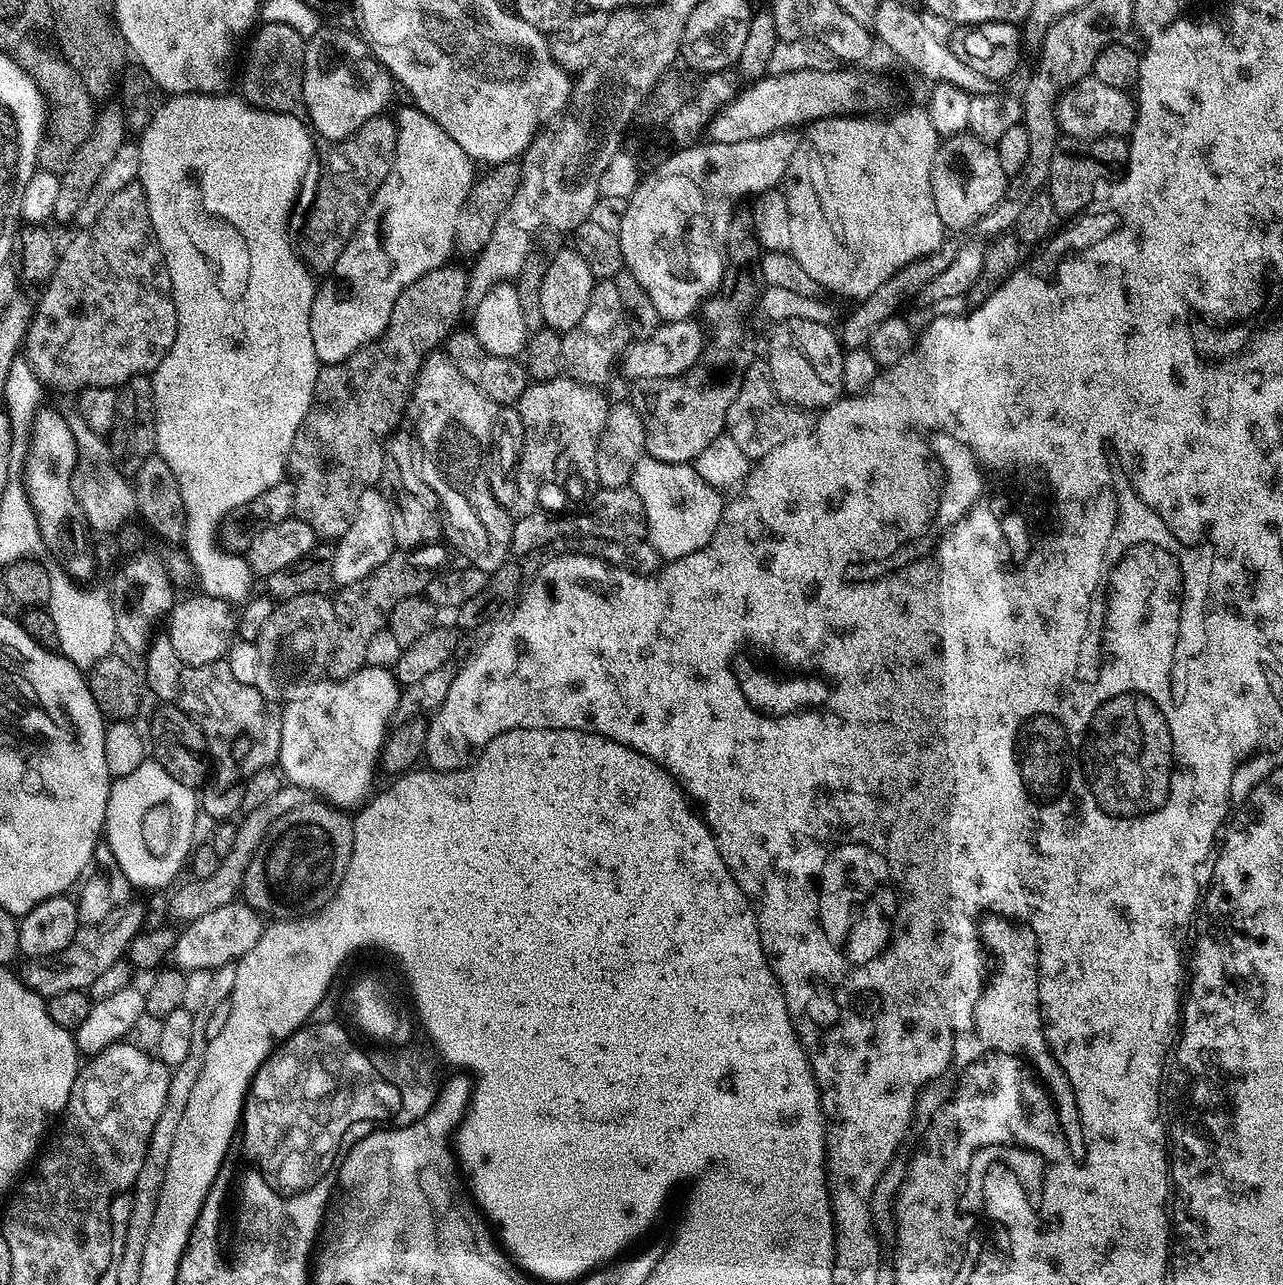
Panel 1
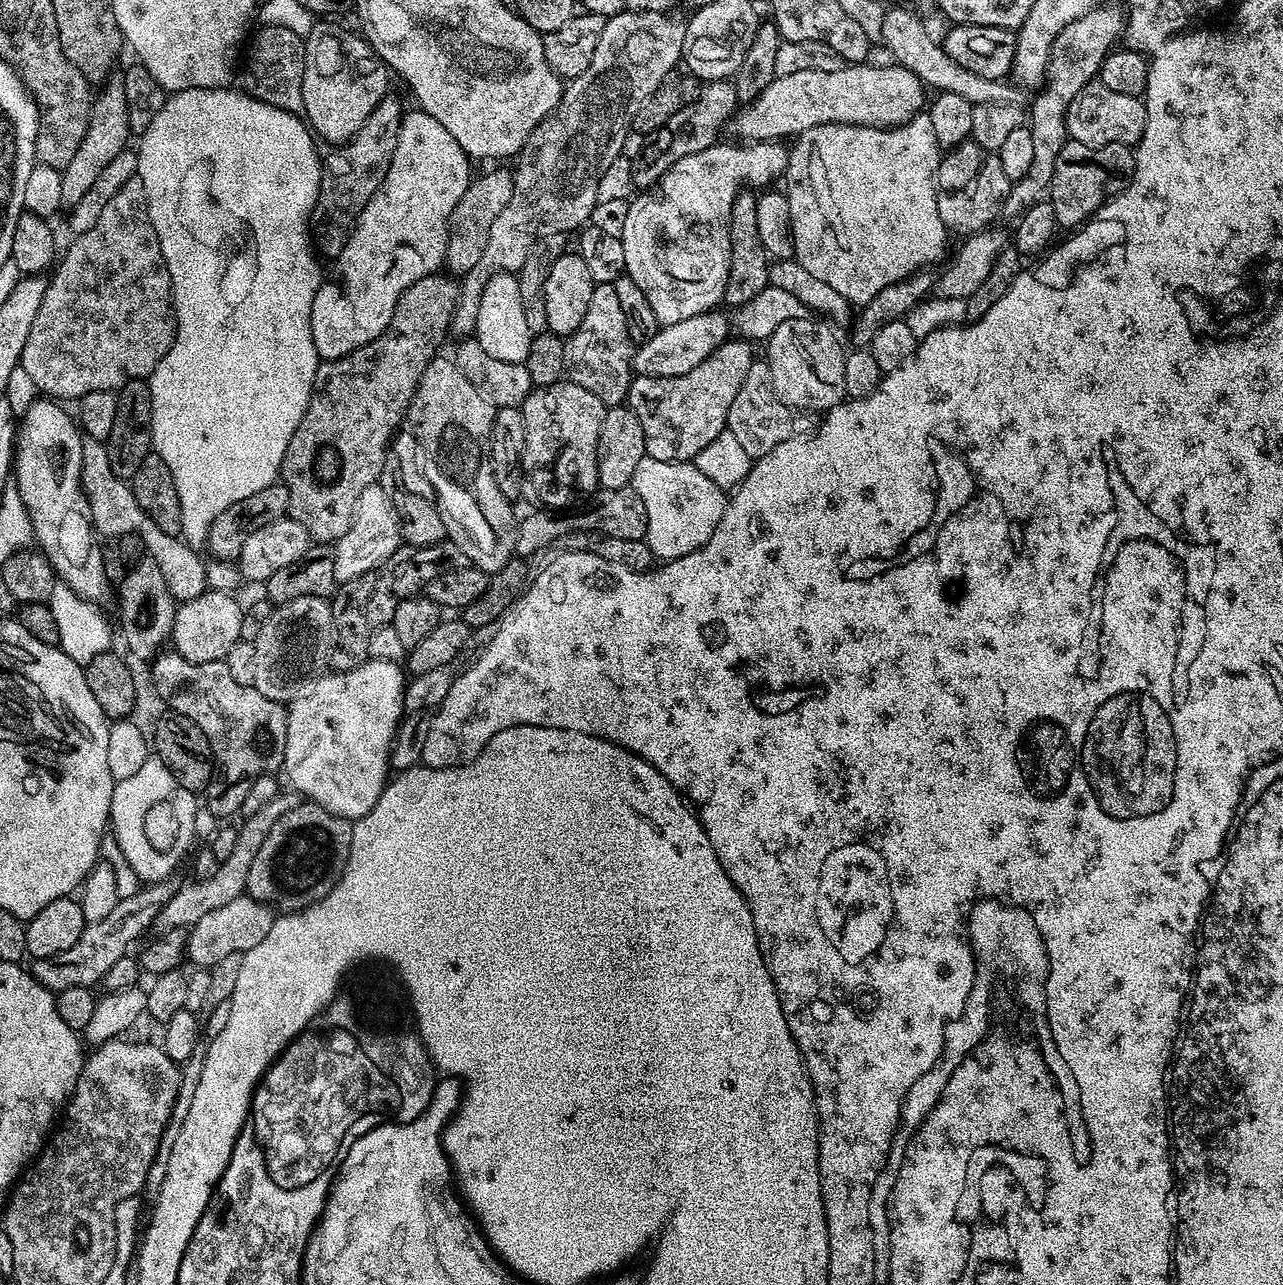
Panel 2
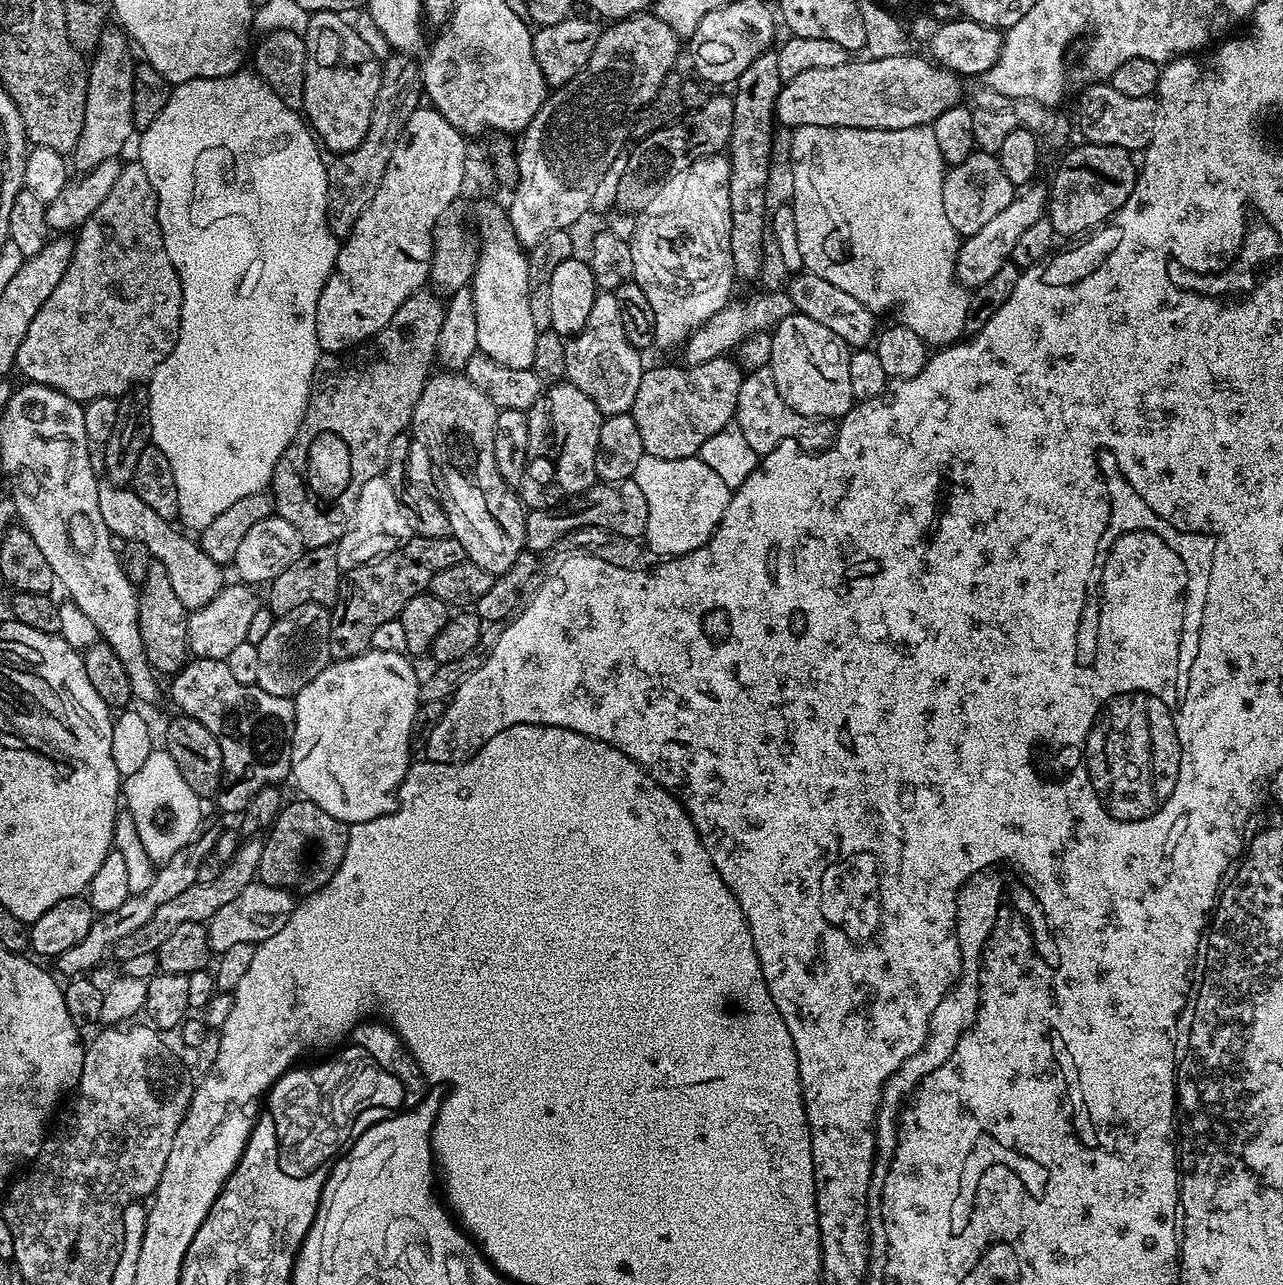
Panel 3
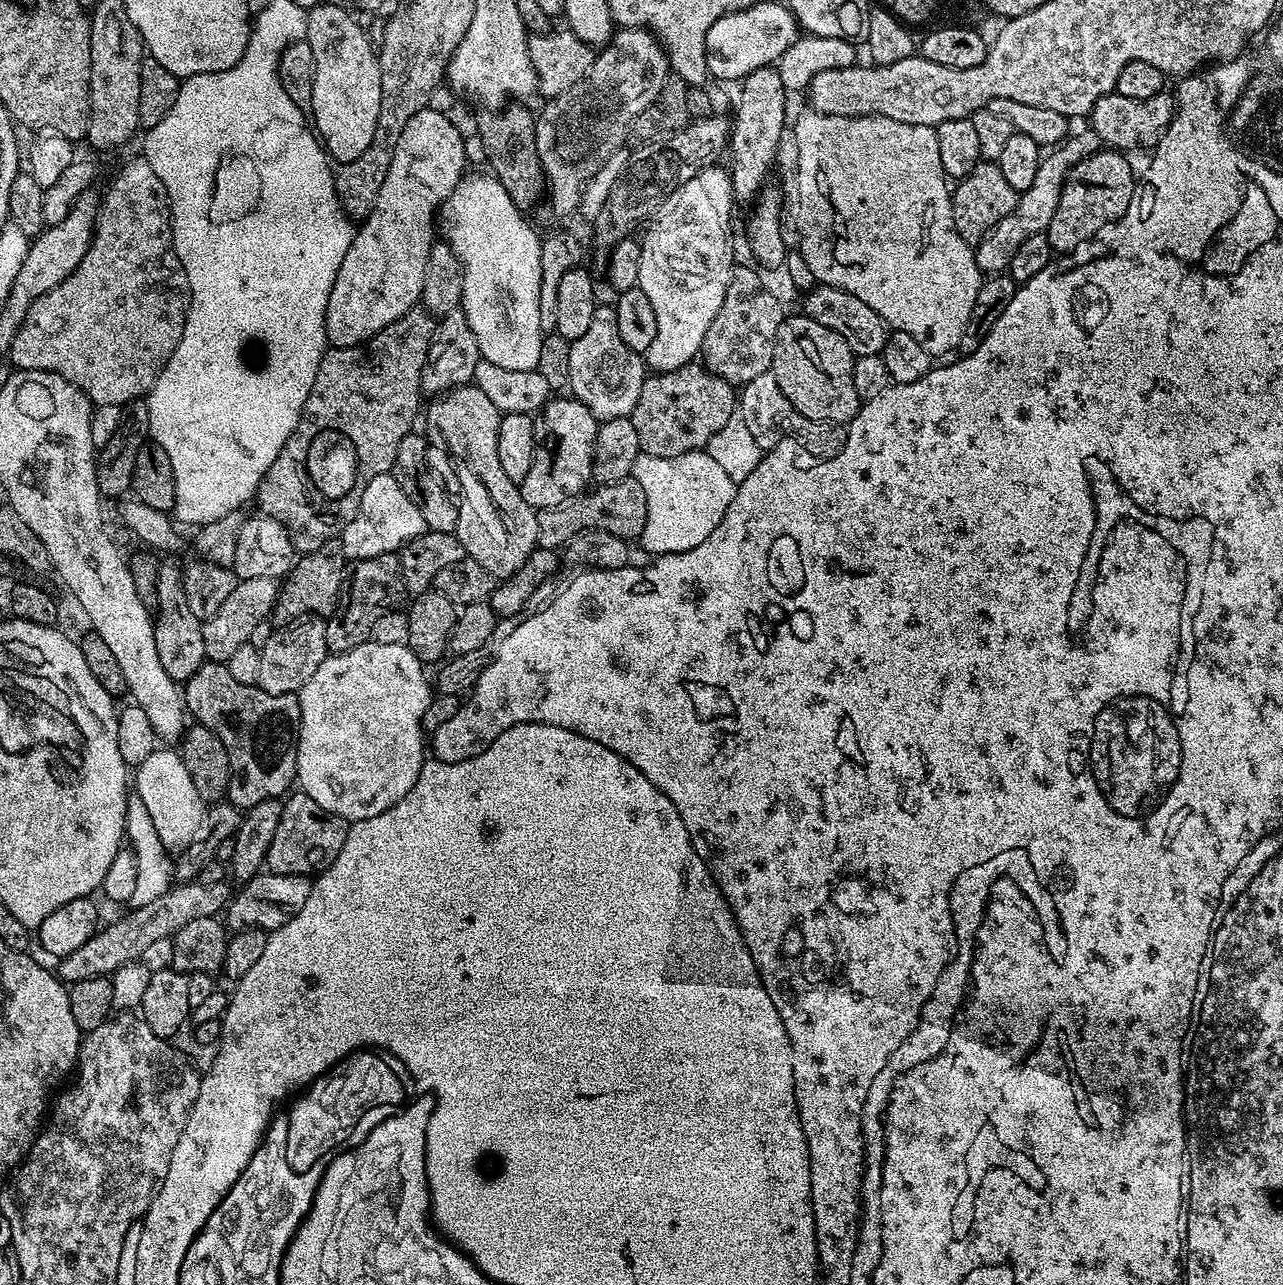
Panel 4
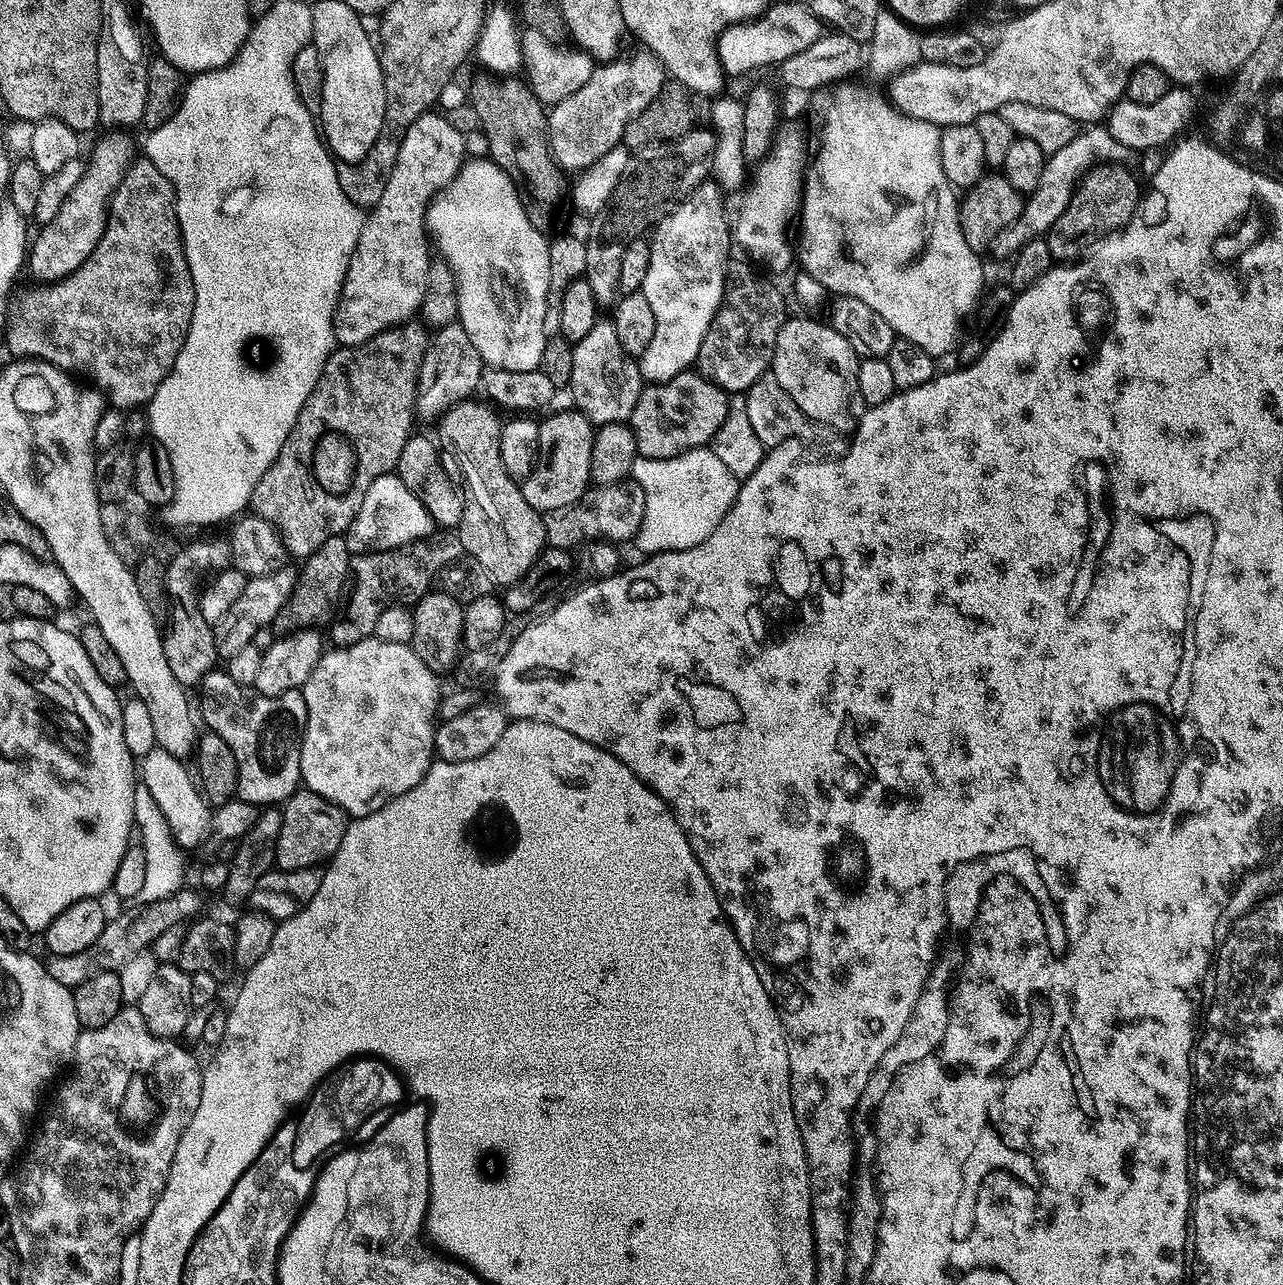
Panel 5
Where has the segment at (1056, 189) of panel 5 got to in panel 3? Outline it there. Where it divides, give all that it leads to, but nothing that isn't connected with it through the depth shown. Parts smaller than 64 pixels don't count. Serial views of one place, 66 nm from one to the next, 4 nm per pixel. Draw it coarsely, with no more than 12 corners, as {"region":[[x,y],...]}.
{"region":[[1044,185],[1025,187],[963,239],[956,263],[967,288],[1009,263],[1020,236],[1045,217]]}

